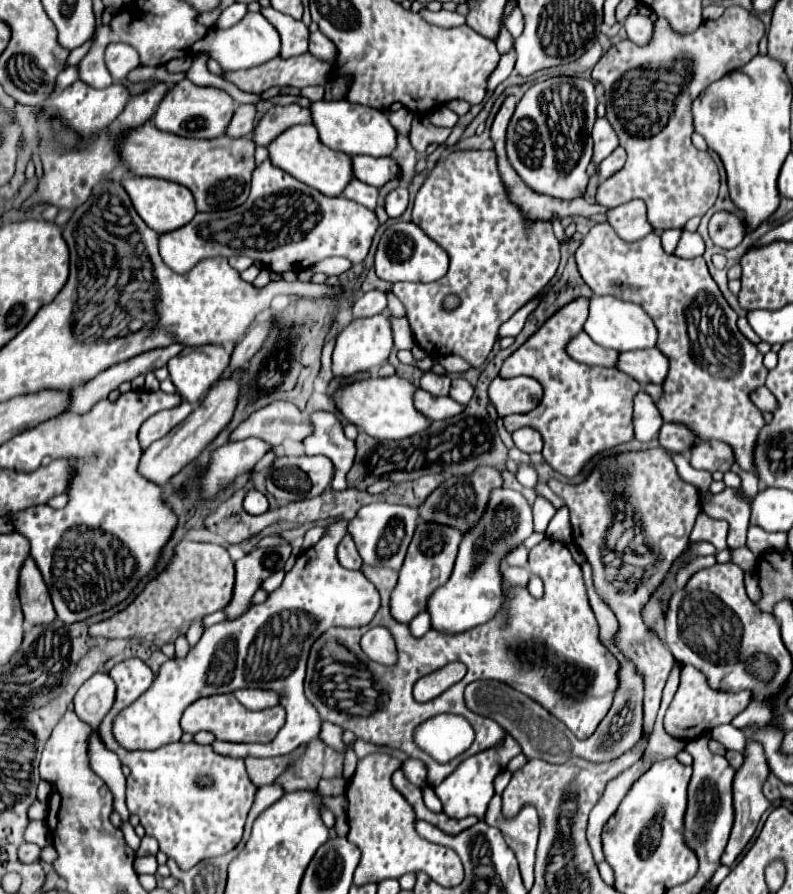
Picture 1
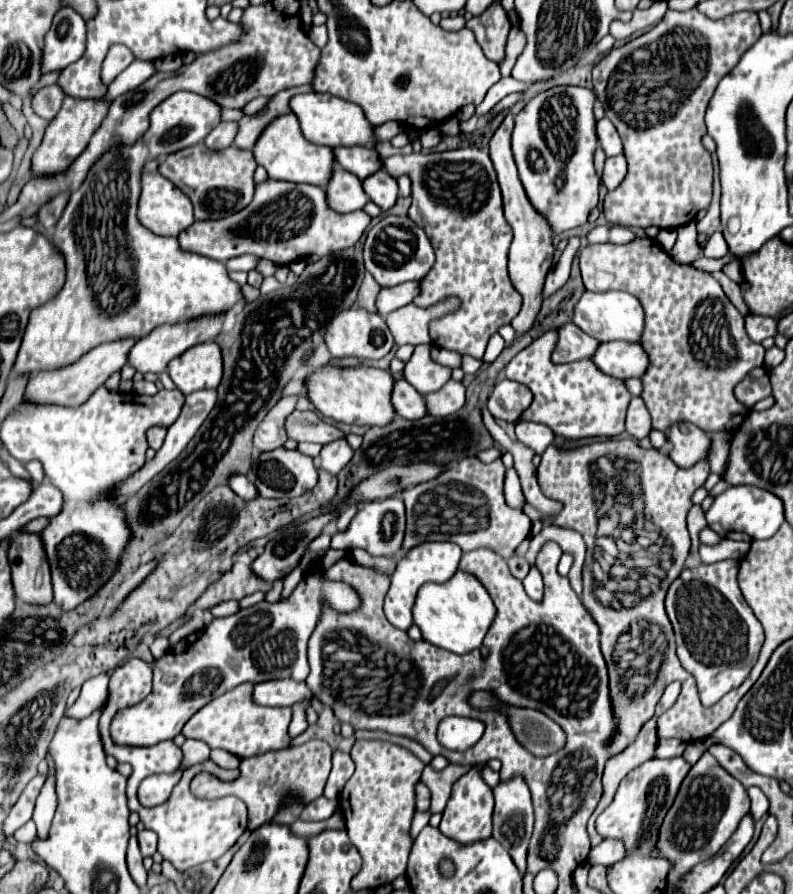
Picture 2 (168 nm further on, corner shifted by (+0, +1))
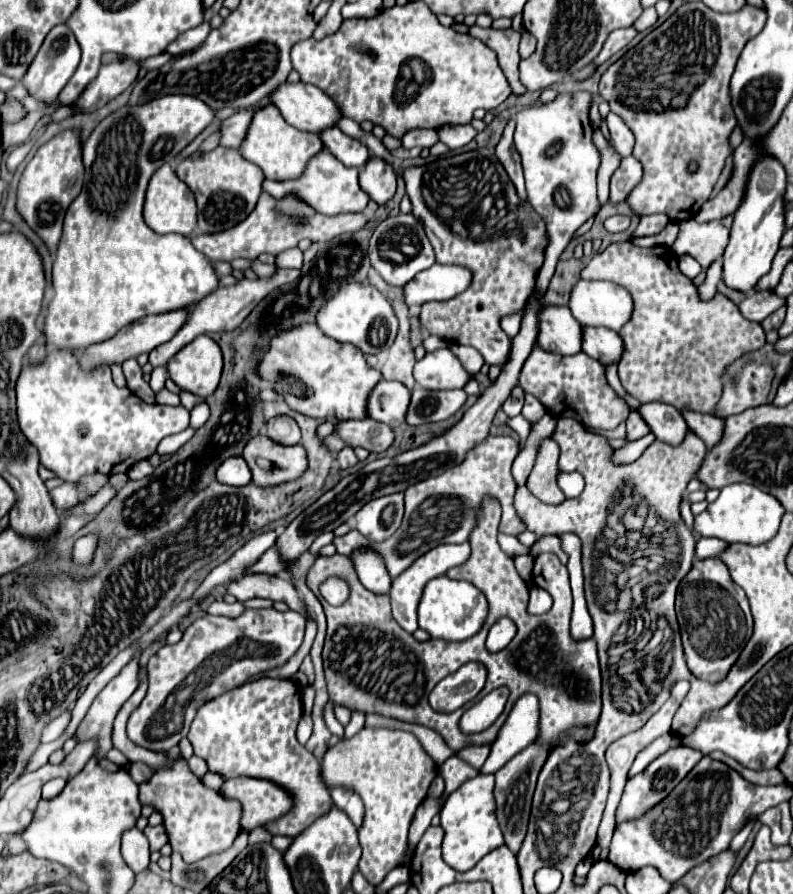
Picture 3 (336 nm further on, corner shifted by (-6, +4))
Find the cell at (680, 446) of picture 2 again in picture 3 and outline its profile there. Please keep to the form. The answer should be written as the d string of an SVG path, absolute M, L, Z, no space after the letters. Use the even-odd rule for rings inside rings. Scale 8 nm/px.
M647 403L639 407L639 413L643 413L651 433L659 441L665 441L667 445L681 445L689 427L683 415L673 407L673 405L663 405L663 403Z

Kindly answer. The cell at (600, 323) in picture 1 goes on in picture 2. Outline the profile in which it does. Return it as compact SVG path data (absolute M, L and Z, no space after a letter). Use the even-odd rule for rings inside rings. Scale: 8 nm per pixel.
M609 290L609 292L585 292L581 300L573 308L573 324L577 324L585 334L593 336L599 342L609 342L609 340L627 340L627 342L639 342L643 324L645 324L645 314L635 296L629 292L619 292L619 290Z

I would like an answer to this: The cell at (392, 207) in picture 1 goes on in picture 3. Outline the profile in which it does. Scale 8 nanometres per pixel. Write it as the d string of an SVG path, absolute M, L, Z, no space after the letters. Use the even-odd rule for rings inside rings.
M371 159L361 171L359 171L359 185L367 191L367 195L377 201L379 205L387 203L395 195L395 171L391 165L379 159Z

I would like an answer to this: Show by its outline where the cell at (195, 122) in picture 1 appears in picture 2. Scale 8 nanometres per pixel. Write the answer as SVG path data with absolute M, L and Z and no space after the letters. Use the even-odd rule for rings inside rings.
M175 92L151 112L149 128L141 136L141 140L137 140L135 144L117 144L93 164L81 188L71 194L69 204L53 234L53 244L65 258L65 284L57 292L57 296L53 296L53 300L31 312L21 350L13 366L15 374L69 366L85 352L103 342L111 342L117 338L143 338L153 328L165 322L175 324L199 318L203 314L227 312L241 298L239 284L235 284L227 276L227 268L221 262L183 252L177 238L155 236L137 222L137 202L141 194L141 172L145 162L151 156L169 156L205 140L205 136L221 122L219 114L221 108L213 104L213 100L197 96L193 92Z

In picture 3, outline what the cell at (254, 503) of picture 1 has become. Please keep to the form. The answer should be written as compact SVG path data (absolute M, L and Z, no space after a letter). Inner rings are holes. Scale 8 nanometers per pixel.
M229 457L219 467L217 481L223 485L231 485L231 487L249 485L251 483L251 471L249 471L247 463L243 461L243 457Z

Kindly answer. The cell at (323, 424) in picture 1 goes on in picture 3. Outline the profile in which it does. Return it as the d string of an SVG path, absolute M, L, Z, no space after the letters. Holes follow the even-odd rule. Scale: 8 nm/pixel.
M343 447L339 453L337 453L337 463L341 465L341 469L347 469L347 467L353 467L357 463L357 457L353 453L353 447Z

